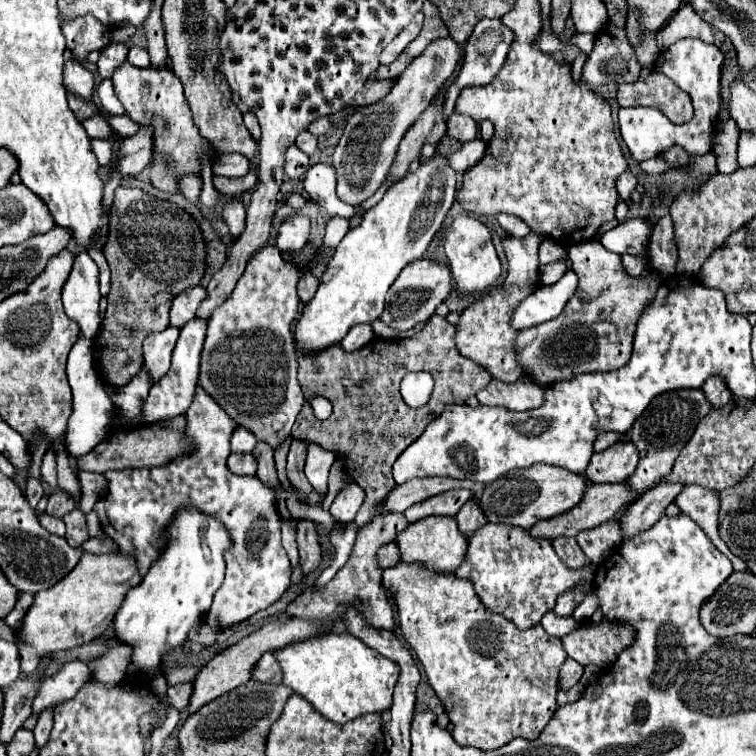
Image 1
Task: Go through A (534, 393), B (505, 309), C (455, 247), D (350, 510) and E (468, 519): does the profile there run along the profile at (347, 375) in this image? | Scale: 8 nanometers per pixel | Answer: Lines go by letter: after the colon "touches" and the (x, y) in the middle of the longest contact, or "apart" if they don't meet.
A: touches (485, 386)
B: touches (469, 357)
C: apart
D: touches (362, 503)
E: apart

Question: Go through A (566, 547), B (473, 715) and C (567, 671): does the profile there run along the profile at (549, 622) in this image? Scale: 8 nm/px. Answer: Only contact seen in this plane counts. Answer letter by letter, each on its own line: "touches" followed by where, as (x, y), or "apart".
A: apart
B: touches (549, 633)
C: apart

